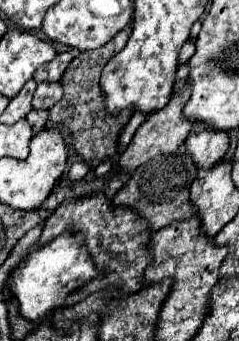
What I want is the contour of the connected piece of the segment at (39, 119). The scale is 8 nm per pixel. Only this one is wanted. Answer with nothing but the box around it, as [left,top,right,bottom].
[27,110,47,130]

